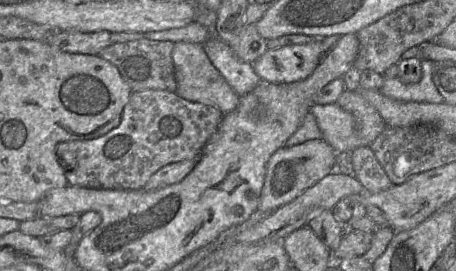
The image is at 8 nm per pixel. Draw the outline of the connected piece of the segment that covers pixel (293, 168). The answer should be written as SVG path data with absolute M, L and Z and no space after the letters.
M323 138L279 148L267 163L258 209L273 212L291 202L328 175L336 163L336 158L337 153Z

